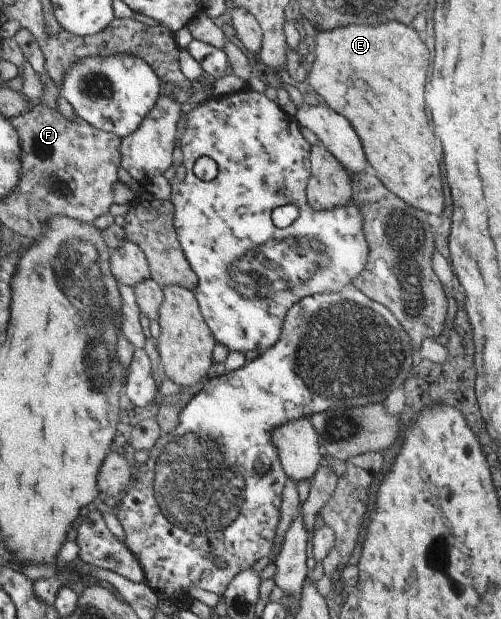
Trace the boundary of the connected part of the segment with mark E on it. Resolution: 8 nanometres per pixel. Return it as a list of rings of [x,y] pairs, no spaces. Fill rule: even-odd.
[[[389,21],[385,25],[347,25],[345,29],[317,31],[312,41],[311,50],[316,58],[307,73],[307,88],[320,102],[332,110],[337,109],[337,113],[349,117],[349,121],[357,125],[368,170],[380,178],[391,193],[422,212],[439,215],[443,211],[439,161],[433,153],[435,139],[431,133],[431,123],[423,109],[423,85],[427,75],[425,69],[429,67],[429,51],[419,35],[399,21]]]

